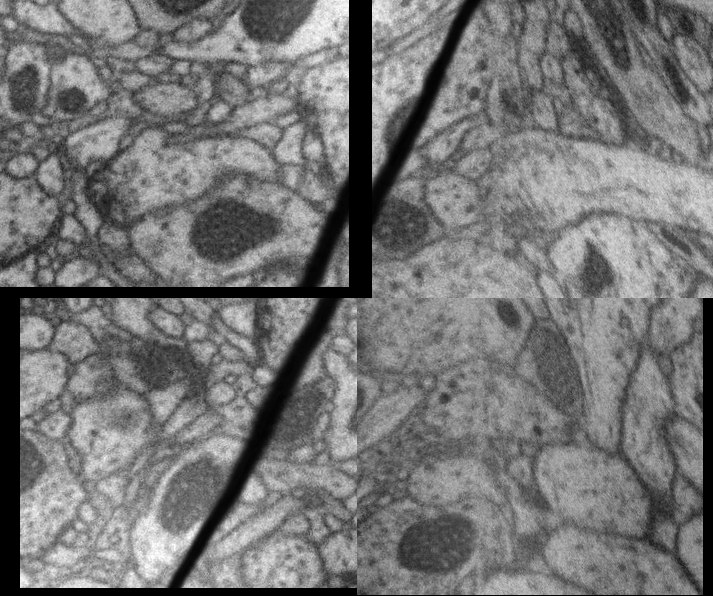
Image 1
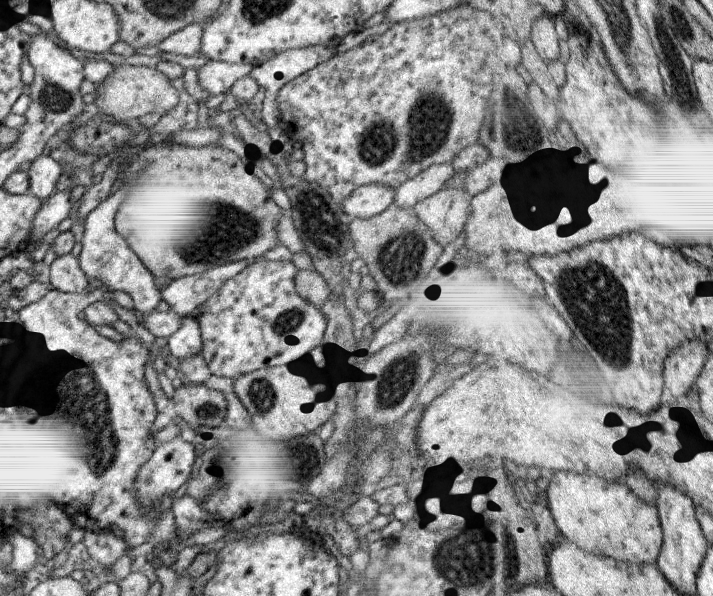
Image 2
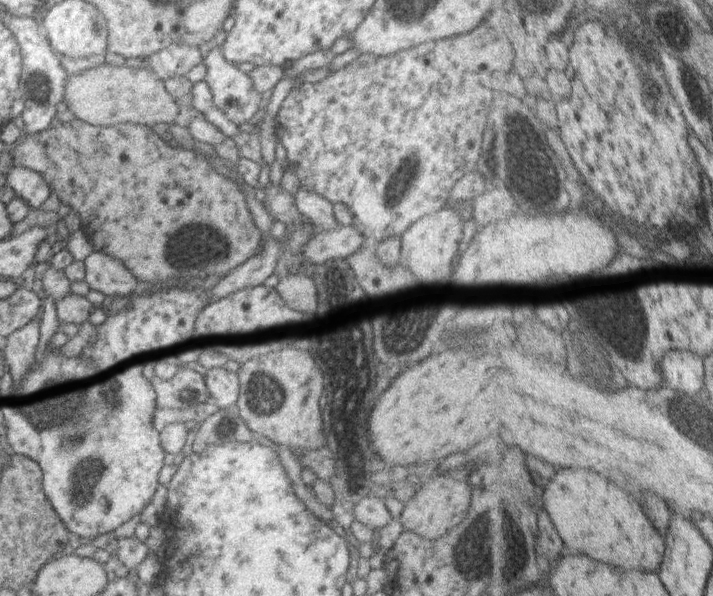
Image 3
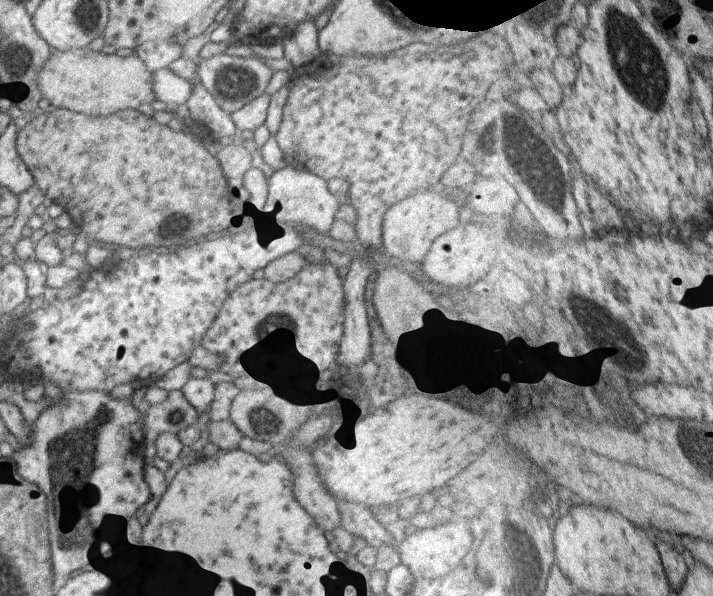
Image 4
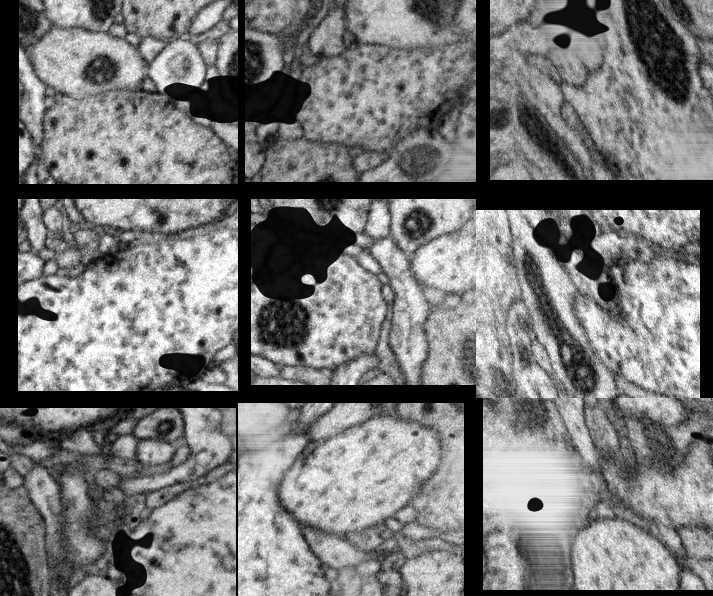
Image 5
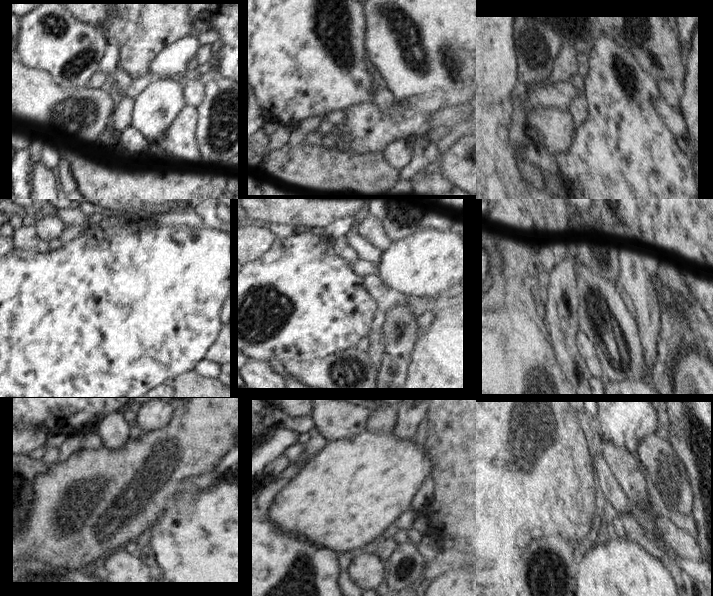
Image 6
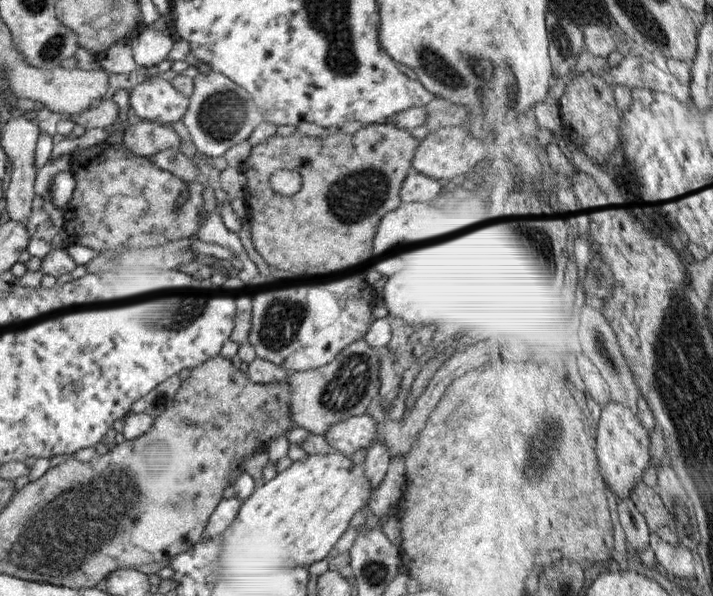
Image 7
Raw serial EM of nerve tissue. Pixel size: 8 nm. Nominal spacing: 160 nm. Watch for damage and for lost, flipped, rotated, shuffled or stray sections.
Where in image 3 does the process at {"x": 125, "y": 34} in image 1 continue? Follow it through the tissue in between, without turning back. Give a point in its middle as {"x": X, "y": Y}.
{"x": 73, "y": 28}

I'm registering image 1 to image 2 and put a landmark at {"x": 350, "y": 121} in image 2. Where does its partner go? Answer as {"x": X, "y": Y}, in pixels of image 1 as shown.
{"x": 386, "y": 132}

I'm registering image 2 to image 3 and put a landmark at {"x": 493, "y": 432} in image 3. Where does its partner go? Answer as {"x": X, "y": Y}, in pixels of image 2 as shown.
{"x": 497, "y": 455}

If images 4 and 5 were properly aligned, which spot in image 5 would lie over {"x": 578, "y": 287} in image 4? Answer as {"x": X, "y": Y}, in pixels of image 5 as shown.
{"x": 564, "y": 298}

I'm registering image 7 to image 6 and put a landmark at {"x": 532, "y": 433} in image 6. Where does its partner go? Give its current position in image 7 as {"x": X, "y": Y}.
{"x": 529, "y": 429}

